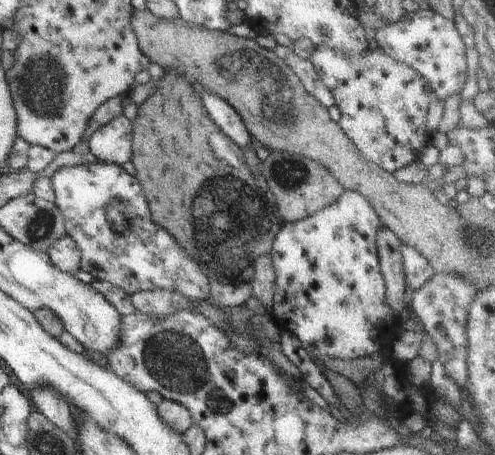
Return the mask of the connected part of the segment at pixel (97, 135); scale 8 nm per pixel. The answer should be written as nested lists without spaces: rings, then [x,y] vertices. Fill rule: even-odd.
[[[123,115],[99,127],[87,140],[90,153],[98,161],[122,167],[131,160],[132,124]]]

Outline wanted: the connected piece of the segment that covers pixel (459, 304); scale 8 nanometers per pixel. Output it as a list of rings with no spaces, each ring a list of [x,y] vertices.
[[[434,274],[420,289],[414,290],[411,312],[419,319],[423,330],[436,344],[435,356],[444,366],[446,376],[452,378],[460,389],[467,380],[467,339],[465,325],[467,322],[467,306],[474,301],[478,290],[467,282],[463,276]]]

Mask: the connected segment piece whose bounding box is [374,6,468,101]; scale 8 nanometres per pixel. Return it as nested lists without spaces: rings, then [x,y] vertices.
[[[424,6],[416,12],[405,12],[404,17],[396,23],[383,25],[374,36],[378,49],[409,68],[412,68],[421,78],[424,78],[431,89],[433,98],[444,101],[450,96],[460,93],[467,80],[466,46],[458,33],[454,21],[447,20],[429,7]]]

